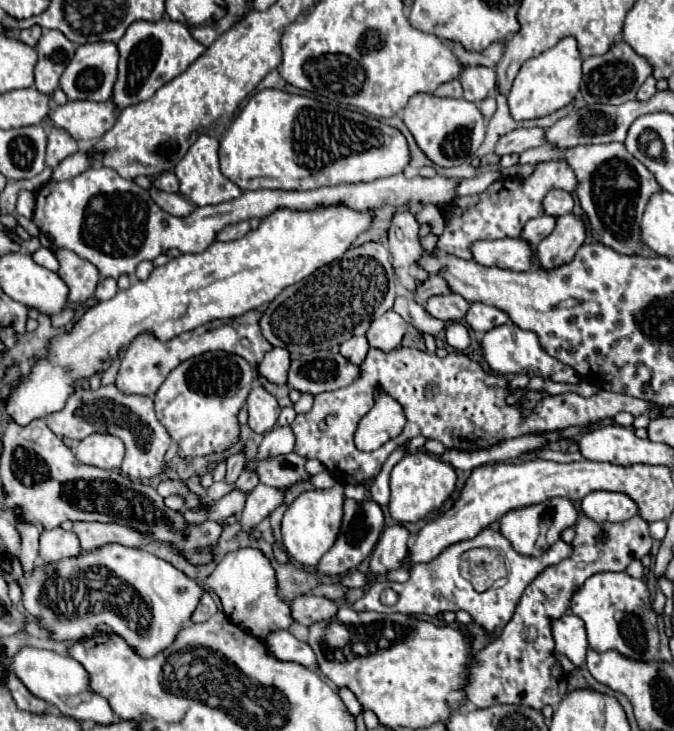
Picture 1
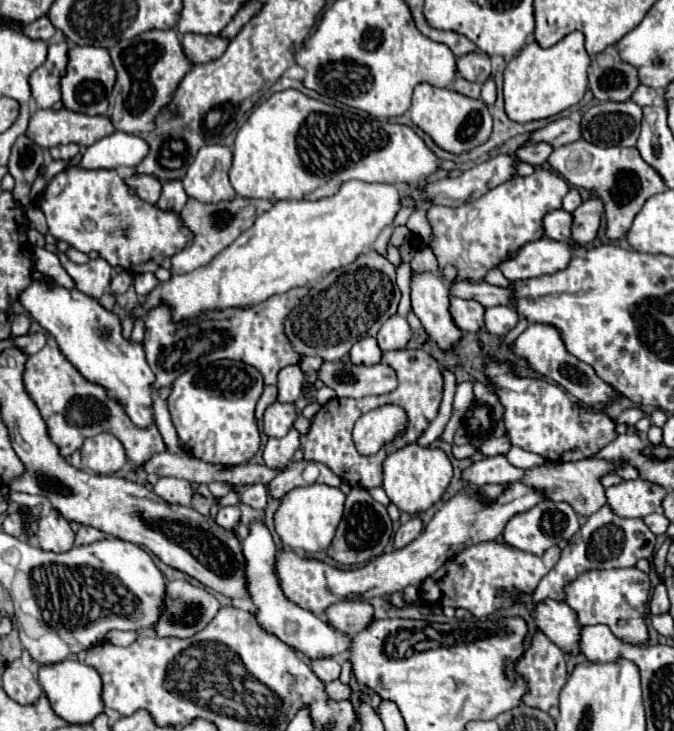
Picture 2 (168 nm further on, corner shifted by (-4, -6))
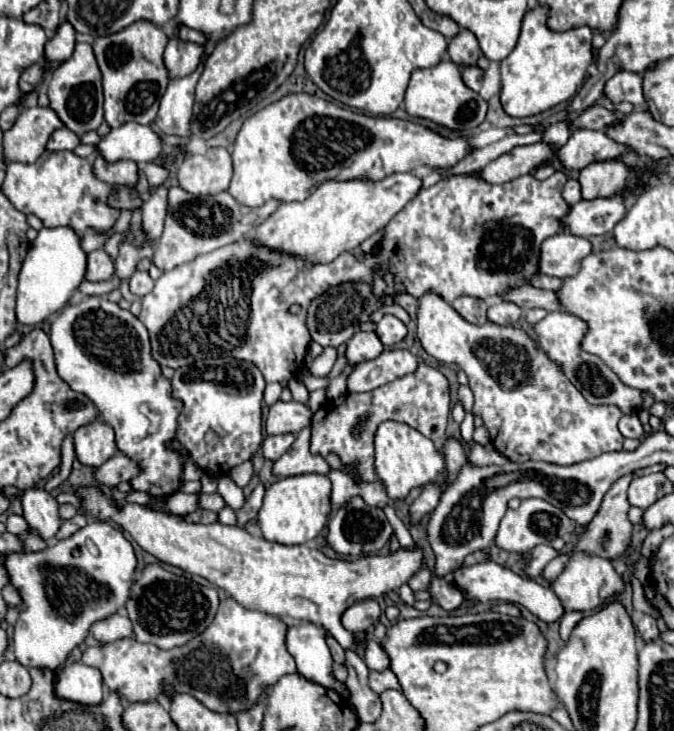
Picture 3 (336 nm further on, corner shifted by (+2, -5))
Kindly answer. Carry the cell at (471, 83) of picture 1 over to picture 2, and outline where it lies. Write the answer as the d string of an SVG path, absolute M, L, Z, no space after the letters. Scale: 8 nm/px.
M481 51L467 53L467 55L459 57L457 59L457 69L467 81L477 81L477 83L485 83L489 79L489 75L491 75L489 57L485 53L481 53Z

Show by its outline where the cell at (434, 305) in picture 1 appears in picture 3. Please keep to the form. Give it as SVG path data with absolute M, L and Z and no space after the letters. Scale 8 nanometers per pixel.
M459 296L457 300L451 302L451 306L471 324L485 324L487 322L487 304L479 298L471 298L471 296Z

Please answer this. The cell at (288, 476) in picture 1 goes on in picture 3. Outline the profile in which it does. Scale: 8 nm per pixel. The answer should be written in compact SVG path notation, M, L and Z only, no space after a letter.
M117 452L113 458L109 458L101 468L95 470L95 476L99 484L107 486L119 486L123 482L133 480L141 472L141 466L137 460L125 456L123 452Z

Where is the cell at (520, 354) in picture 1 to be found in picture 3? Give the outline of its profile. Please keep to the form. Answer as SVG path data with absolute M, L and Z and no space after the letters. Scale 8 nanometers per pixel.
M549 312L541 322L537 322L533 326L533 330L537 334L539 348L567 376L567 380L583 394L583 398L589 404L593 404L593 406L613 404L623 414L633 414L641 408L641 396L643 396L641 392L637 392L633 388L625 388L625 384L621 384L621 380L609 368L605 368L601 358L587 354L579 348L581 336L585 334L585 322L583 320L577 320L577 316L569 316L567 312Z

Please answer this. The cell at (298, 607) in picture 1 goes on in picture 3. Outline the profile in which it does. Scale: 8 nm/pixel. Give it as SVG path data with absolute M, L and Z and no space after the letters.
M359 600L355 604L351 604L343 616L341 616L341 624L343 628L347 628L351 634L359 634L359 632L367 632L375 620L379 618L381 608L375 600Z

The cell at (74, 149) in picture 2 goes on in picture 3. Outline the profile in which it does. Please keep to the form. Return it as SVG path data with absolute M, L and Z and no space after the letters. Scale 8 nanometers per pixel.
M61 128L61 130L53 132L53 136L47 144L47 150L73 150L77 144L79 144L77 134L67 128Z

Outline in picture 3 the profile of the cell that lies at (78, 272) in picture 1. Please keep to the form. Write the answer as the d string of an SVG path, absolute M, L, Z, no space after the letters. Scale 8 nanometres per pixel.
M93 250L87 254L87 274L85 278L89 282L105 282L115 274L115 268L111 268L113 262L105 254L105 250Z

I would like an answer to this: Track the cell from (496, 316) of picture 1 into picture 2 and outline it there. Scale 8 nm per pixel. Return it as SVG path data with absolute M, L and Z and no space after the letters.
M491 307L485 311L485 329L491 335L503 337L519 321L519 313L513 307Z

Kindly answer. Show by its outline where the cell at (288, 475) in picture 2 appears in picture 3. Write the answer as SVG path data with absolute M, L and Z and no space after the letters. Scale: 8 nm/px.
M303 428L289 452L285 452L279 460L273 462L275 476L301 476L301 474L329 474L331 466L321 456L313 456L309 452L309 428Z

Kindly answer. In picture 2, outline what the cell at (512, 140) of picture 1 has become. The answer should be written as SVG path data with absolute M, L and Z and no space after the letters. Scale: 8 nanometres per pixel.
M569 117L557 119L557 121L549 123L547 127L533 133L533 141L547 141L553 147L567 145L577 139L581 139L581 125Z

